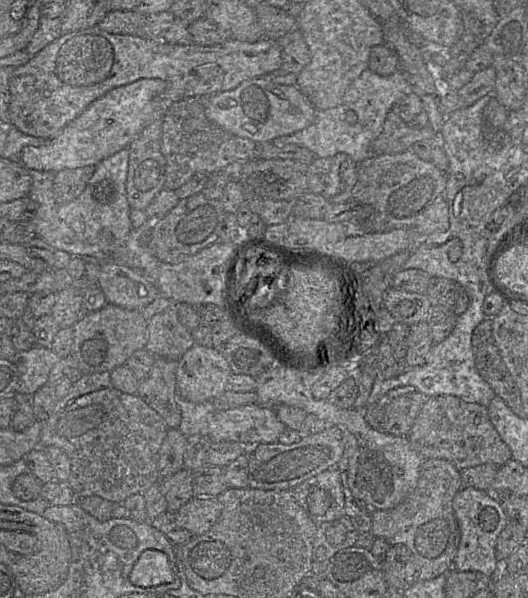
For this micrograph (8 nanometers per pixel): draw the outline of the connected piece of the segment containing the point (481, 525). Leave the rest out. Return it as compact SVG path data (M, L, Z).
M462 487L454 496L452 507L460 528L460 543L453 568L494 577L502 569L502 563L495 553L496 541L509 521L499 499L490 491Z

